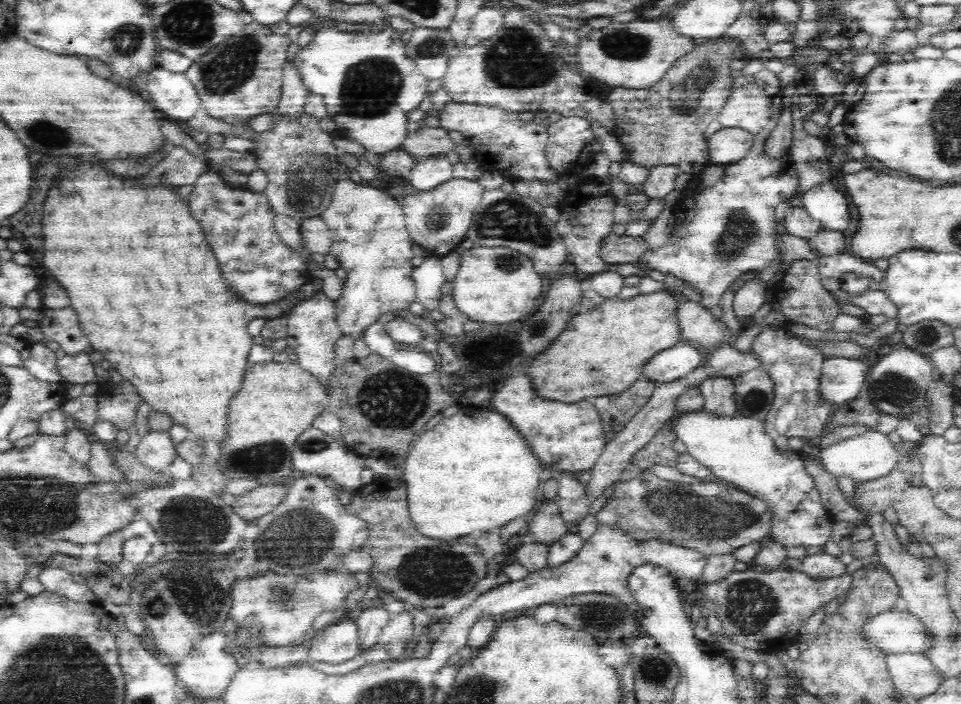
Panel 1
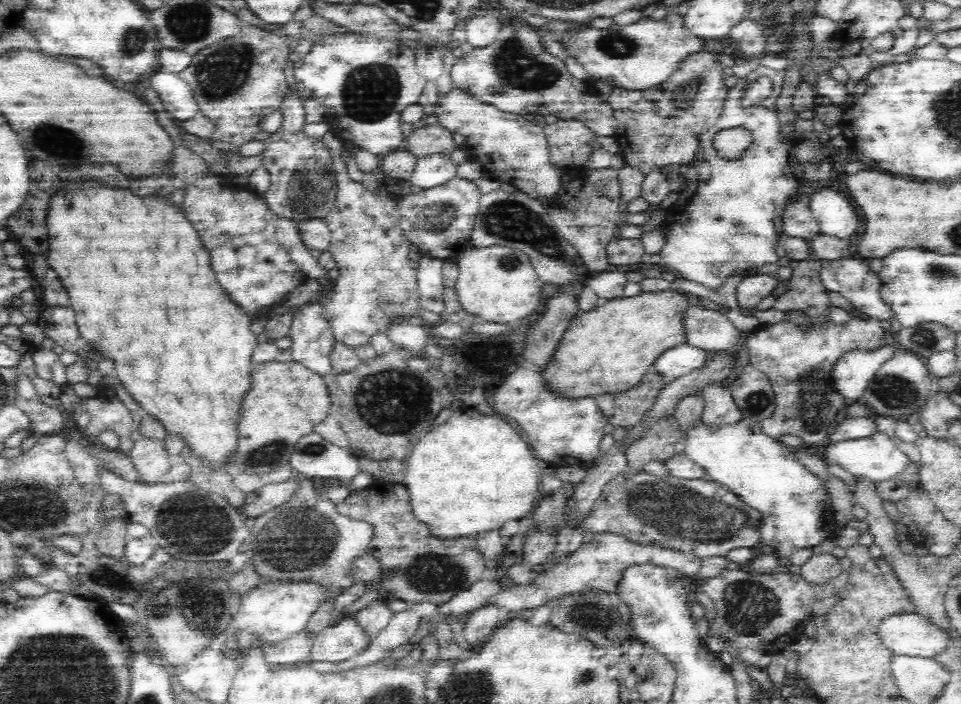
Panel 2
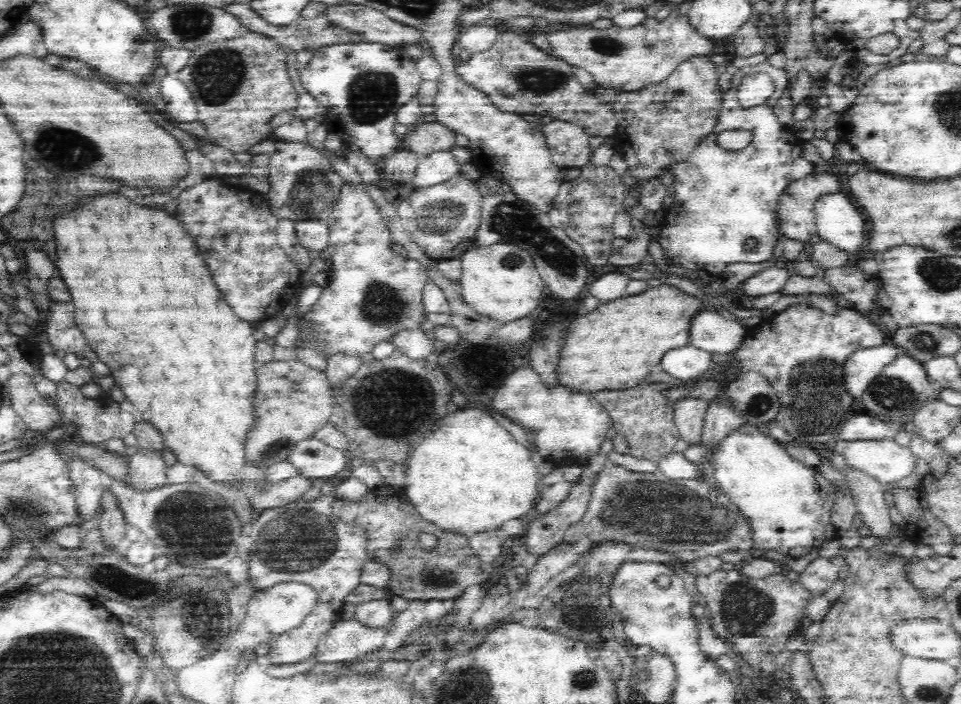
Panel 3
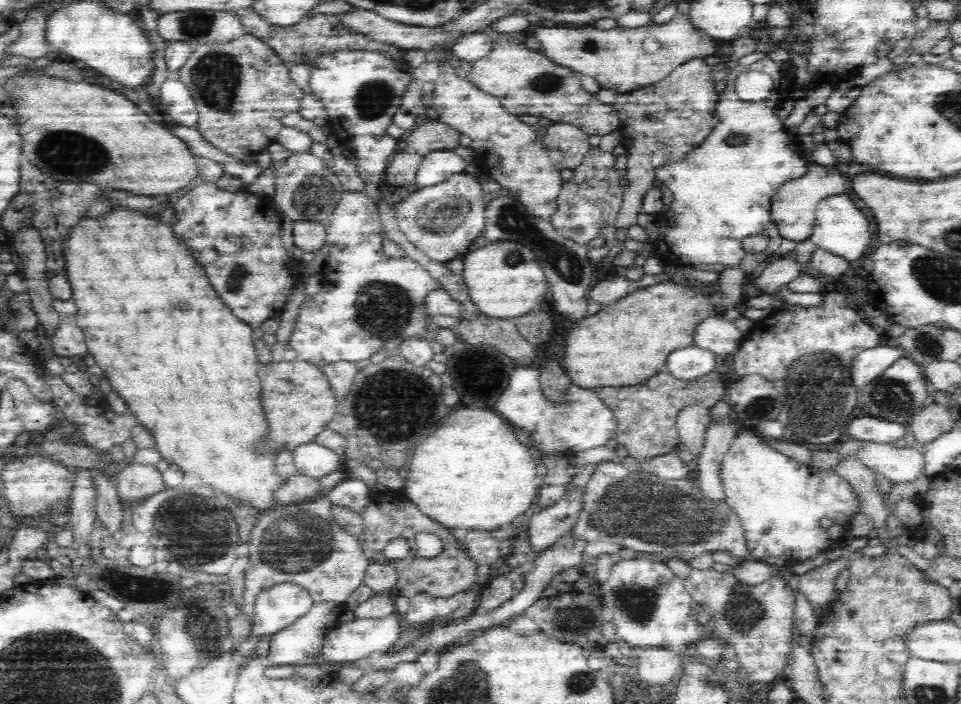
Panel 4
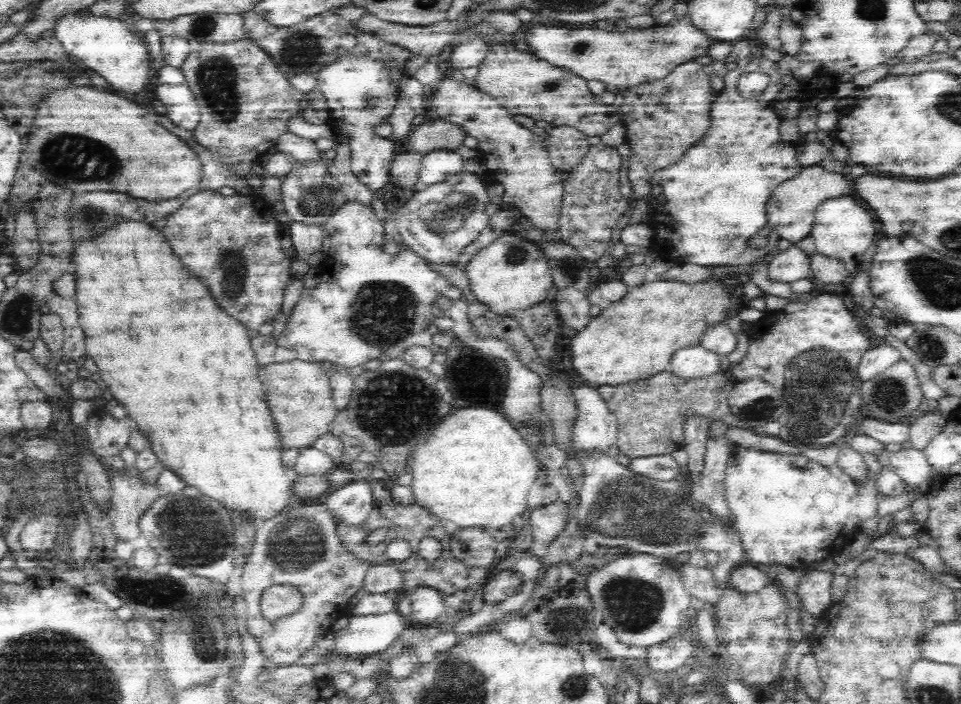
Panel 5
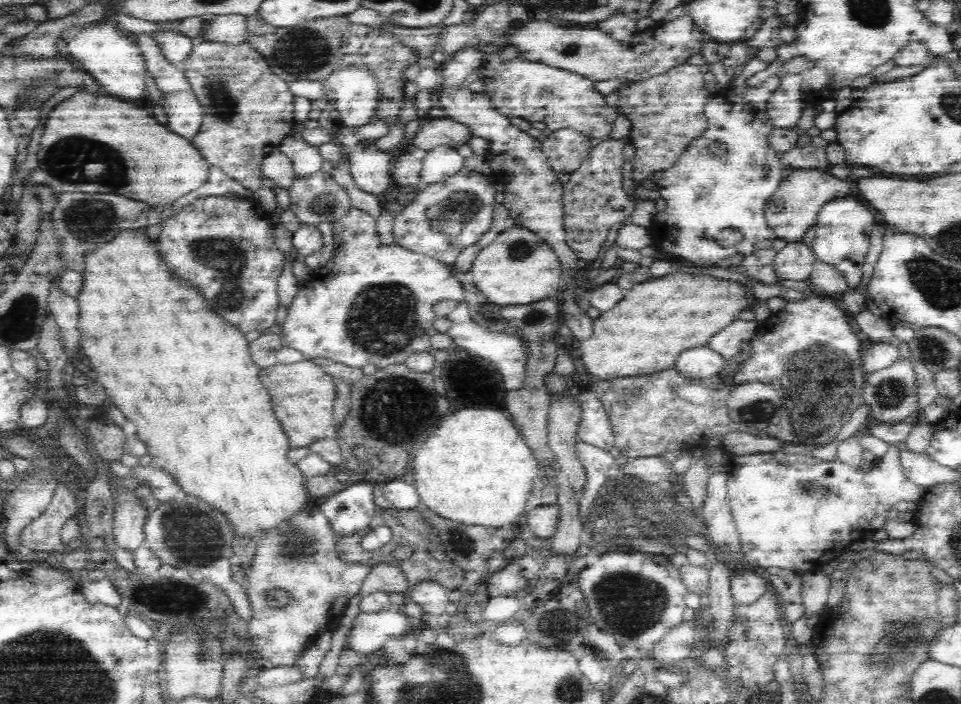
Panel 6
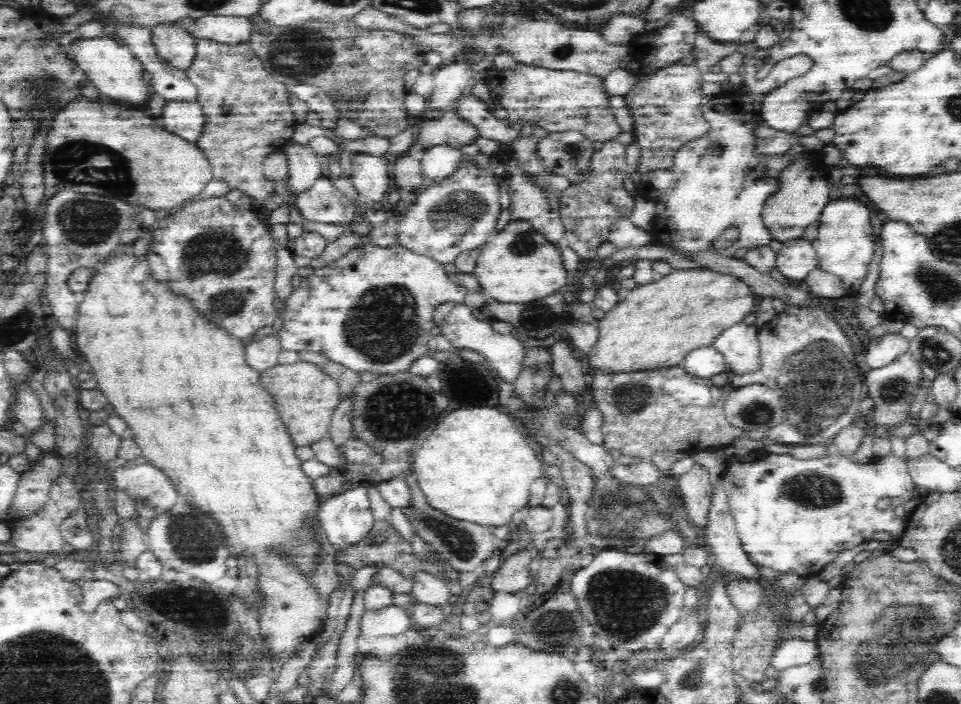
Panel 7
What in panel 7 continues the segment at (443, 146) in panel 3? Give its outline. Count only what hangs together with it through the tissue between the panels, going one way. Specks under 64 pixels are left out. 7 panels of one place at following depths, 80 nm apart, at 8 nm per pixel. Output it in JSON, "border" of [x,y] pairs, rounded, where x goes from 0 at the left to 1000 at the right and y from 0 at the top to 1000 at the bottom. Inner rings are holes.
{"border":[[[470,156],[460,159],[453,169],[437,169],[432,192],[431,202],[442,212],[459,206],[481,212],[498,195],[495,180],[483,173]]]}

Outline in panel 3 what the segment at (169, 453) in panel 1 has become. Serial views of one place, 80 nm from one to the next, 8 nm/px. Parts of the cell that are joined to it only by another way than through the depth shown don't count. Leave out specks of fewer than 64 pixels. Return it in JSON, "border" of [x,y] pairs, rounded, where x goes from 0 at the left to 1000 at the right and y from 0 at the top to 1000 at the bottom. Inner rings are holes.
{"border":[[[144,634],[134,652],[134,686],[139,695],[156,696],[174,688],[174,665],[166,642],[156,635]]]}

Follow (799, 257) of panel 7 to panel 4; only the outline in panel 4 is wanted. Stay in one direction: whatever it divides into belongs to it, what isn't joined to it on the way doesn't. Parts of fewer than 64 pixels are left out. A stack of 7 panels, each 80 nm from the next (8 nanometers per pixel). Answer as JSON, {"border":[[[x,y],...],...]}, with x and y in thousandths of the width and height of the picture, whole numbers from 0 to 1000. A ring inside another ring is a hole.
{"border":[[[827,361],[820,366],[810,366],[798,379],[791,382],[791,386],[784,391],[780,401],[783,409],[791,412],[793,418],[806,418],[812,406],[819,406],[824,396],[827,396],[831,389]]]}

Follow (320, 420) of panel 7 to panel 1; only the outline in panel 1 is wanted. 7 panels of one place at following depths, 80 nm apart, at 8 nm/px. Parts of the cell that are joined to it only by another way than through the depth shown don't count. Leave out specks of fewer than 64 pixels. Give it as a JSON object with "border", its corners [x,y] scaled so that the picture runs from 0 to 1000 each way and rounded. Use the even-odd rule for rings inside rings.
{"border":[[[285,514],[262,518],[254,531],[248,557],[239,568],[237,577],[237,599],[235,599],[235,619],[229,634],[227,663],[231,676],[237,682],[246,679],[260,679],[266,682],[268,690],[257,700],[248,703],[239,716],[243,730],[255,740],[266,740],[272,733],[281,730],[293,713],[299,697],[300,686],[306,679],[304,661],[304,641],[308,624],[316,611],[325,605],[327,594],[337,585],[342,577],[339,551],[327,534],[315,526],[310,516]]]}

